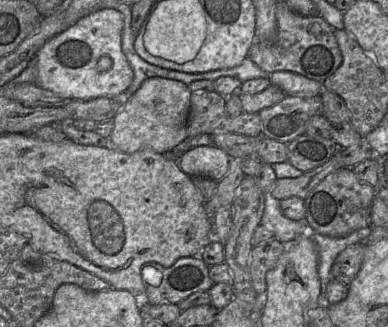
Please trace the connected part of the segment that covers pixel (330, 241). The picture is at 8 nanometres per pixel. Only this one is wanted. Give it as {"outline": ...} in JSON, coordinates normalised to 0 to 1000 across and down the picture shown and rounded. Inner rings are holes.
{"outline":[[[946,691],[887,725],[851,725],[830,719],[799,700],[796,725],[807,734],[820,768],[820,844],[827,859],[827,893],[838,902],[838,875],[853,850],[853,813],[866,783],[894,752],[943,737],[956,713],[956,694]]]}

